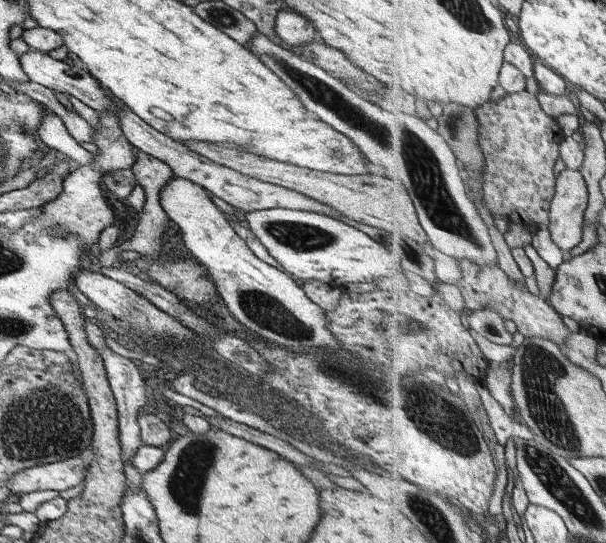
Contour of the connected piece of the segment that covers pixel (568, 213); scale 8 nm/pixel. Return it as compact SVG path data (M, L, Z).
M562 170L557 176L557 194L551 207L549 229L566 255L582 243L588 206L589 189L584 174L580 170Z

